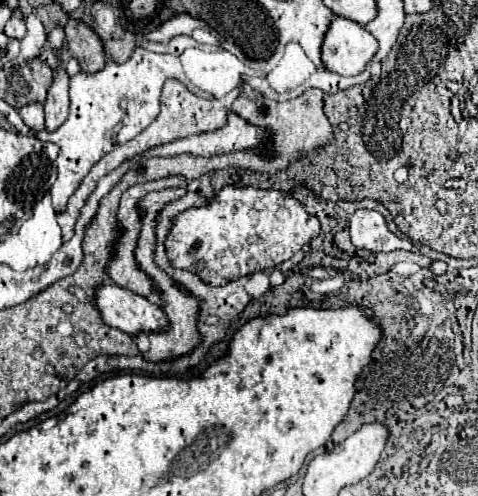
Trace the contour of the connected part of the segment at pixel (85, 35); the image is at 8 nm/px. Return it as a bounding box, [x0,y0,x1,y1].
[64,20,106,74]

